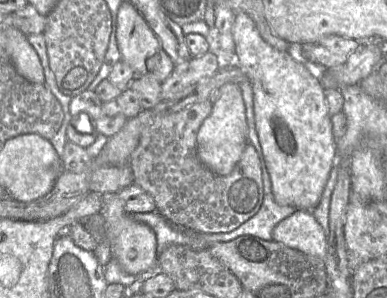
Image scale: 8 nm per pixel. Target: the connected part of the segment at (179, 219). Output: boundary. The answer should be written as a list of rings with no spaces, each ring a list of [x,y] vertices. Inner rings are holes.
[[[208,99],[179,112],[156,116],[142,131],[139,144],[132,152],[129,165],[134,183],[151,195],[156,212],[176,227],[199,233],[228,233],[248,221],[260,210],[264,191],[262,168],[255,147],[248,143],[233,171],[219,176],[210,171],[197,155],[197,134],[203,121],[211,114],[212,102]]]

